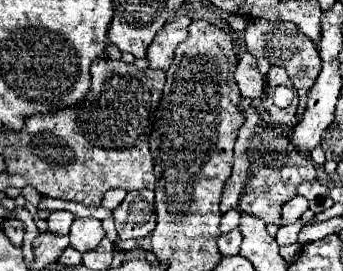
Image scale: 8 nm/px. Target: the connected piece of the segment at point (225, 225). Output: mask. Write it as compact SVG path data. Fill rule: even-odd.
M238 210L226 212L226 214L222 216L222 222L220 222L220 232L222 232L222 234L232 232L232 230L238 226L238 222L240 222L240 212L238 212Z

